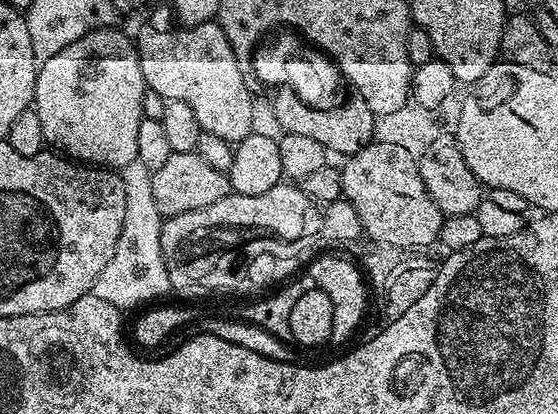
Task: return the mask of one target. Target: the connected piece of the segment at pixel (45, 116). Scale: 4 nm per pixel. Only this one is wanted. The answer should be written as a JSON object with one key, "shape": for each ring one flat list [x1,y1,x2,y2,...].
{"shape":[[105,28,102,30,91,30,86,36,74,40,62,52,54,52,50,60,39,63,36,72,36,96,34,99,34,109,38,112,38,120,42,120,42,132,45,143,57,151,63,152,67,157,89,166,99,166,117,172,123,171,125,166,136,161,138,156,138,124,145,117,142,112,142,100,145,92,144,77,140,67,140,51,137,43,132,42,120,31,120,28]]}

